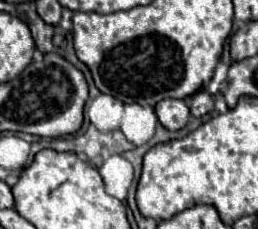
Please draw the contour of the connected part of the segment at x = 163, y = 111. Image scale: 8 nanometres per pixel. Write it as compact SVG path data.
M164 99L156 105L156 115L168 131L178 131L186 127L190 119L190 109L182 99Z

